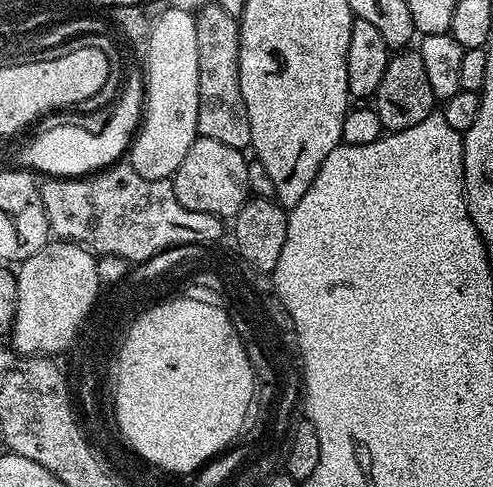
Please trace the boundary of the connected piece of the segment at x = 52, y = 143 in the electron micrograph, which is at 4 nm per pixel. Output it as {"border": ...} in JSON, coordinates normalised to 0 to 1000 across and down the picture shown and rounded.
{"border":[[[286,164],[254,168],[235,214],[221,226],[219,238],[201,273],[170,257],[124,257],[87,265],[59,292],[61,300],[45,314],[43,337],[71,357],[114,363],[164,363],[197,355],[241,329],[239,322],[262,308],[272,277],[280,269],[284,242],[292,230],[292,175]]]}

